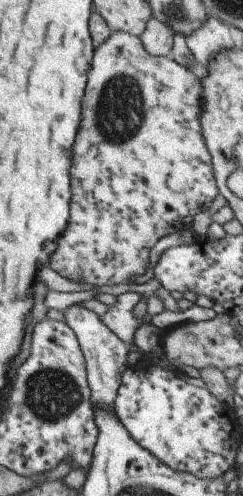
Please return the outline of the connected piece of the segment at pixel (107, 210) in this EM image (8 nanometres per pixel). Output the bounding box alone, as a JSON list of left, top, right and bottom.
[49,30,220,287]

